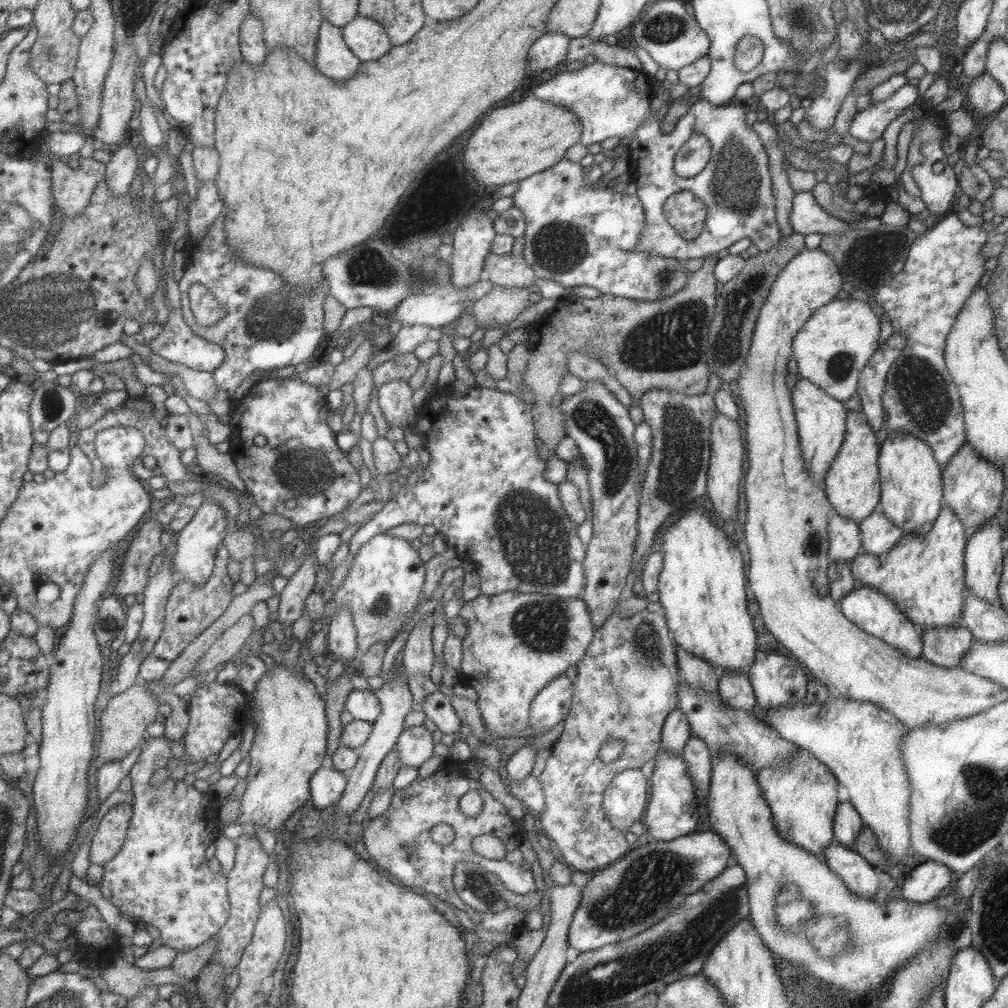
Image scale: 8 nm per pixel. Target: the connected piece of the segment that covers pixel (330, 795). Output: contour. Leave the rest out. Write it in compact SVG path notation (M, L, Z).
M319 767L309 778L309 798L315 808L325 808L339 801L346 786L345 776L333 767Z

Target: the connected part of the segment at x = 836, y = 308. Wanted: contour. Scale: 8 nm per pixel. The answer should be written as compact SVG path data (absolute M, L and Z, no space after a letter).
M836 298L825 306L815 310L811 317L801 326L791 342L791 353L797 363L798 374L801 379L818 386L824 393L838 401L846 401L856 394L857 382L863 367L870 362L879 343L880 318L869 308L867 302L861 300L843 300Z

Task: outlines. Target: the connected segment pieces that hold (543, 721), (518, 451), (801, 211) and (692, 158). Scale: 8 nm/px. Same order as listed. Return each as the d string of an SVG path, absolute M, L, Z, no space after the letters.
M565 673L555 675L539 690L530 704L528 726L533 730L532 736L551 729L565 718L570 707L571 693L572 682Z
M444 386L441 391L430 394L419 407L418 419L413 426L413 434L421 439L424 450L429 453L425 470L413 488L402 485L399 493L390 497L374 518L361 524L351 536L347 558L330 572L326 598L333 596L337 587L343 584L352 556L359 546L375 534L407 522L434 526L462 561L473 563L479 576L481 594L489 596L515 591L550 594L560 599L579 597L585 583L582 560L586 545L579 540L576 524L563 510L557 485L543 476L546 460L540 459L534 444L537 437L531 407L512 393L496 388L474 386L461 396L450 386Z
M811 191L794 193L788 219L792 232L803 235L813 232L822 235L841 234L852 229L847 226L847 222L823 211L813 199Z
M698 132L692 134L674 155L673 170L677 176L687 179L697 174L710 157L711 145Z

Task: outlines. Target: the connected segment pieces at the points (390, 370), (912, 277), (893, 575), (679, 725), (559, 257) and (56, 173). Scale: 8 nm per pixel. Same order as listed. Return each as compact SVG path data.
M412 352L393 356L393 358L379 364L373 371L371 371L374 386L381 386L384 382L391 380L409 380L409 378L416 372L419 363L421 362L419 362Z
M949 214L929 230L915 237L907 249L903 268L873 294L875 302L890 318L893 333L903 336L901 355L892 363L885 376L881 400L888 417L884 428L887 435L911 434L925 442L931 448L941 470L953 453L966 441L958 388L951 381L944 364L945 340L951 326L955 324L957 313L963 308L965 300L976 289L977 282L984 274L983 263L986 258L980 250L987 237L987 232L982 226L967 226L957 219L957 214Z
M942 502L936 519L926 533L903 534L881 558L859 552L848 563L851 575L857 585L879 589L897 605L905 617L923 630L958 625L963 599L967 594L963 562L966 540L963 529L955 511Z
M673 709L663 721L660 732L661 751L665 753L679 753L685 741L691 736L687 717L682 710Z
M563 157L553 166L518 181L517 189L515 189L513 194L510 195L508 201L510 206L518 208L523 213L525 228L522 234L524 245L521 255L524 263L531 268L536 278L554 280L557 284L567 288L583 285L591 286L591 288L597 289L599 293L611 295L613 297L627 298L627 300L655 302L655 300L663 300L663 298L667 298L667 296L671 296L675 294L675 292L679 292L681 287L686 284L686 278L689 274L689 271L683 269L681 266L684 261L675 260L674 258L663 258L662 256L657 256L655 254L641 254L634 250L634 246L638 241L638 234L644 225L644 214L641 201L634 194L627 194L625 191L613 192L611 188L606 187L604 184L598 185L596 182L599 182L599 178L601 178L603 174L604 172L599 168L597 163L589 170L589 172L584 174L583 167L579 165L579 162L571 162Z
M91 157L80 158L77 168L71 169L67 162L50 161L56 204L62 216L75 218L87 206L97 183L103 180L105 164Z

